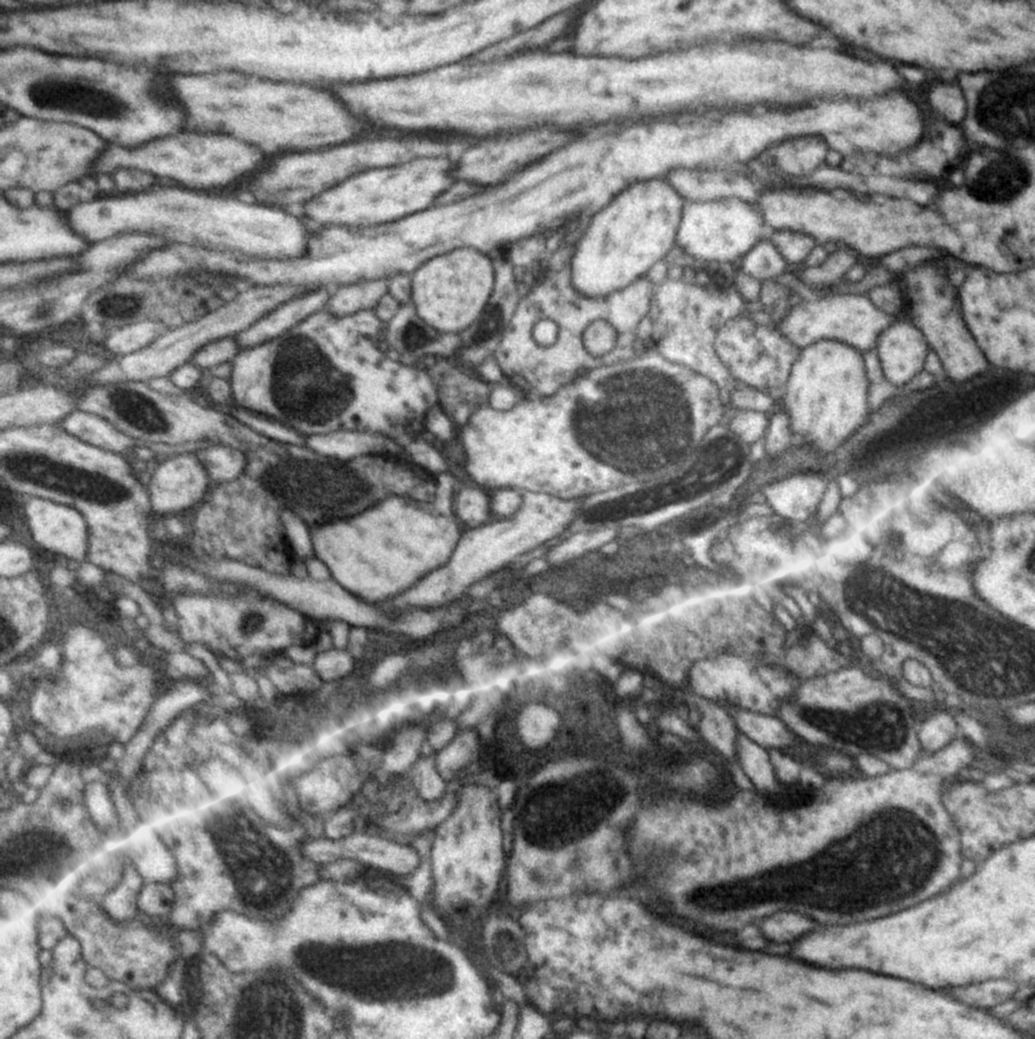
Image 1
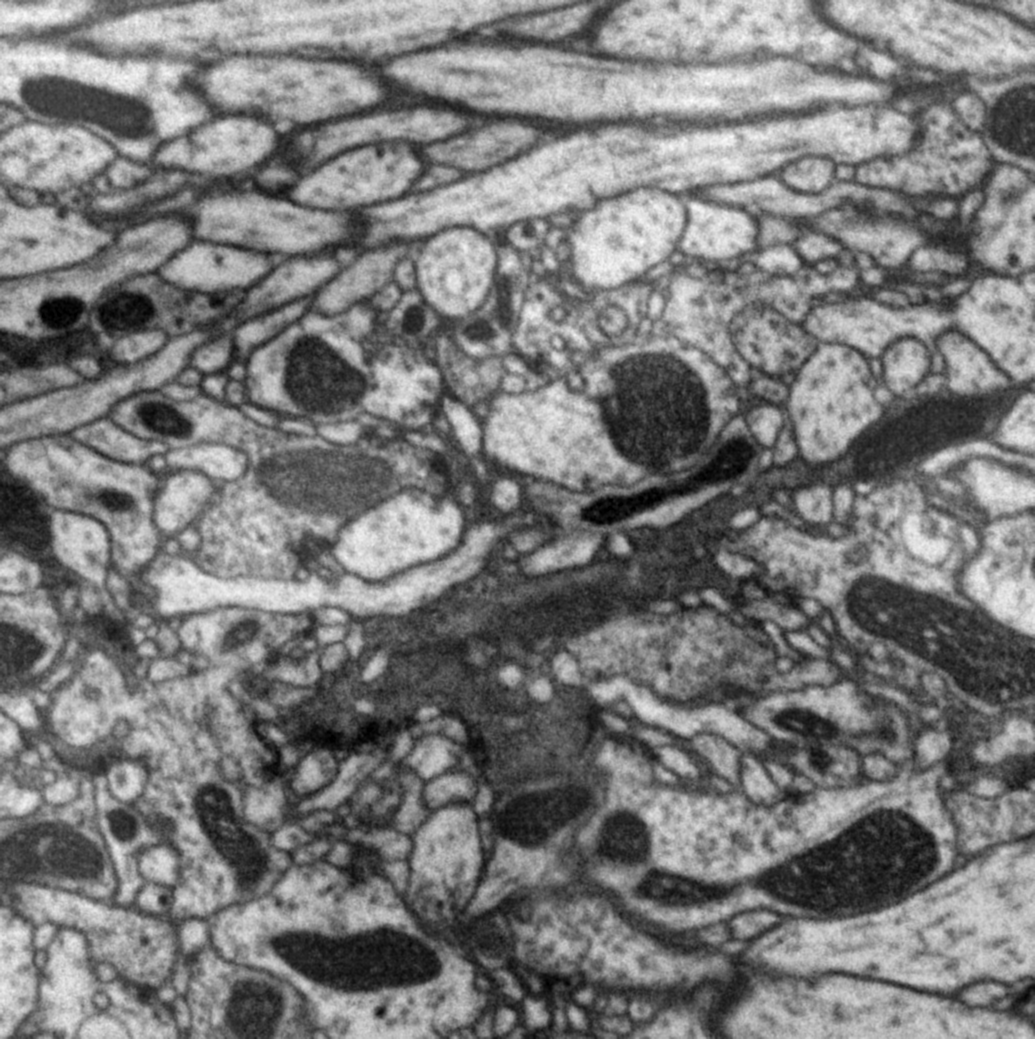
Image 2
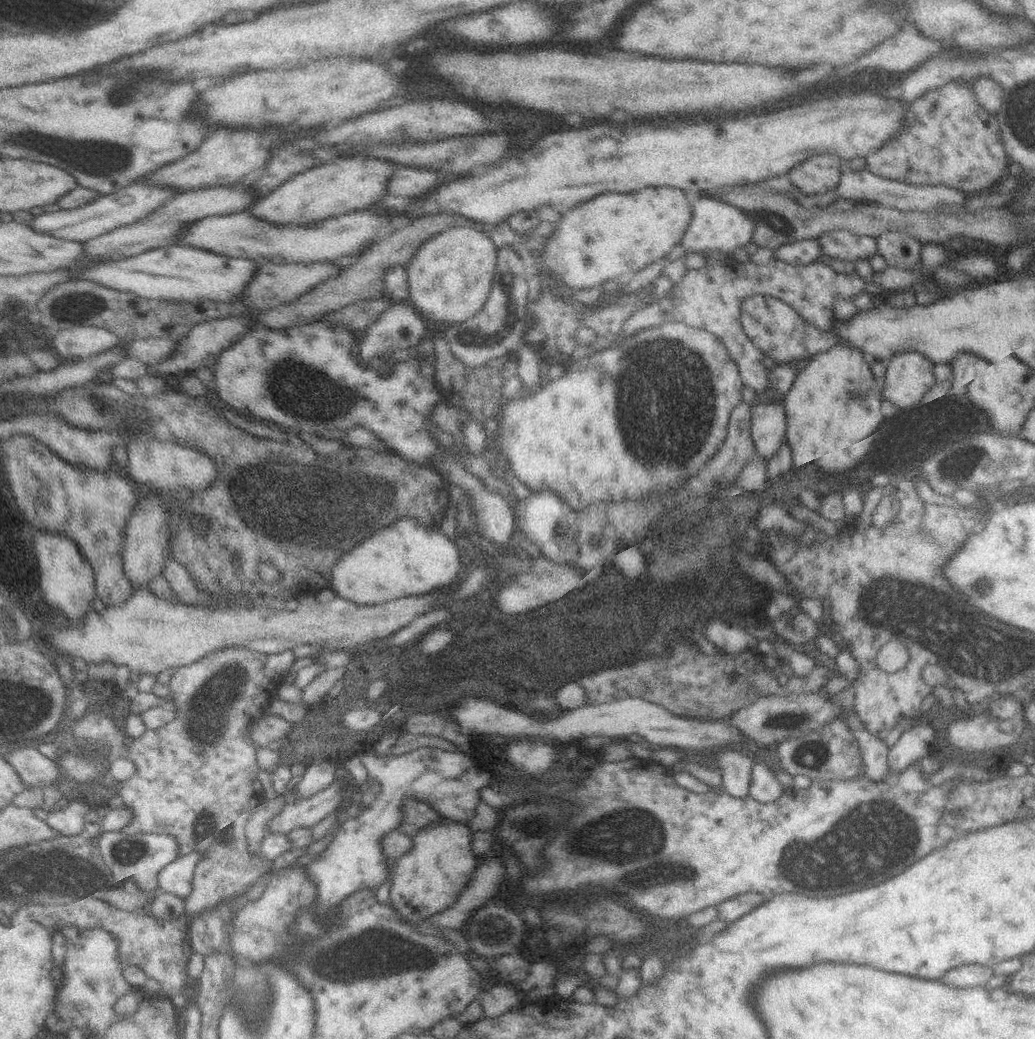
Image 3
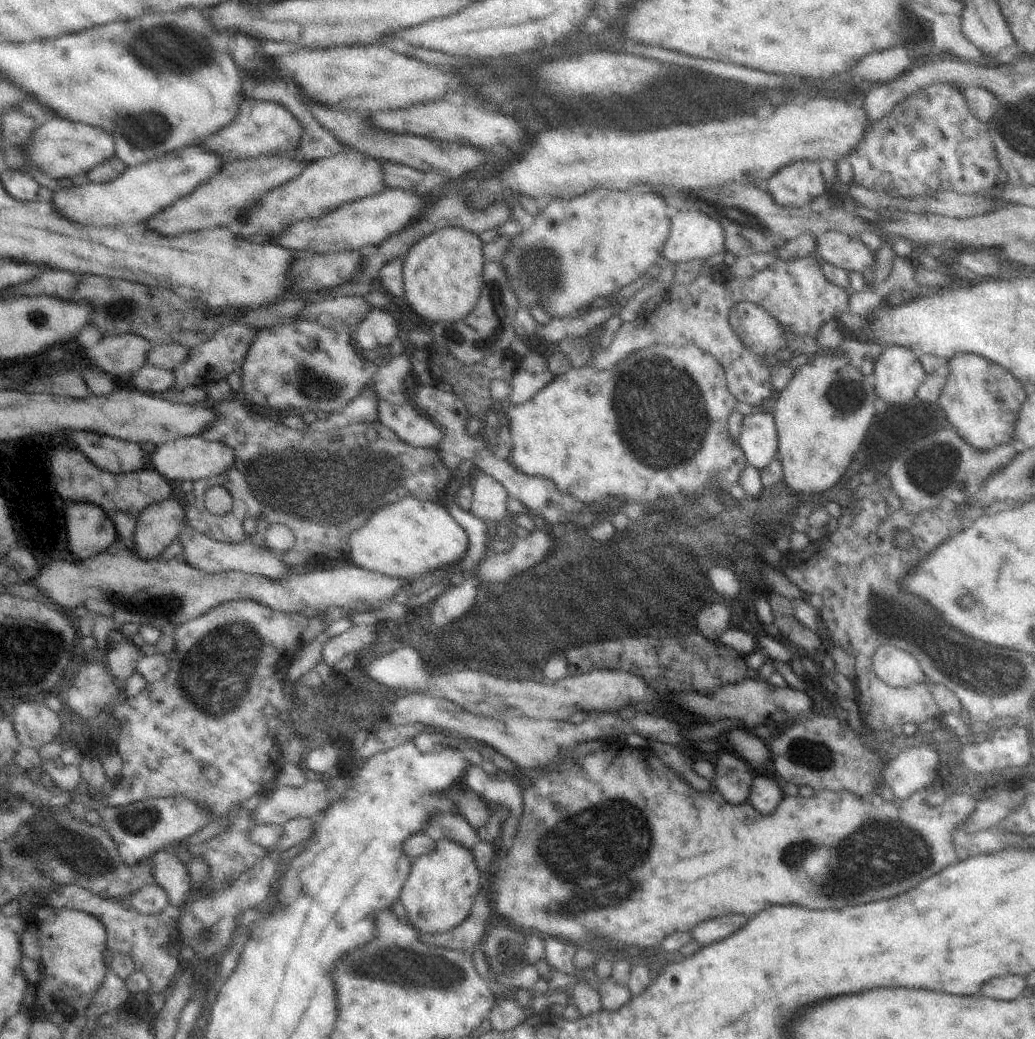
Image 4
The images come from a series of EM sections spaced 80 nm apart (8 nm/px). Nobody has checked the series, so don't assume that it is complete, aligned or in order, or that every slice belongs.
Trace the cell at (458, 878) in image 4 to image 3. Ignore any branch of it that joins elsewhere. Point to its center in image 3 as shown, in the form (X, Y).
(431, 874)

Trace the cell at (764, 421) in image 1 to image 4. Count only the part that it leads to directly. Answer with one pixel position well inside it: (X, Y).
(759, 444)

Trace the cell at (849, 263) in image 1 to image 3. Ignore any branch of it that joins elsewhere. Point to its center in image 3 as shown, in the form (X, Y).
(708, 300)

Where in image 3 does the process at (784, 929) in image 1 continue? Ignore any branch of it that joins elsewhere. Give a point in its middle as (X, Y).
(733, 910)

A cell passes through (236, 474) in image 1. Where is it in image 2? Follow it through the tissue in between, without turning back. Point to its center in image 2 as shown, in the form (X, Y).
(222, 463)

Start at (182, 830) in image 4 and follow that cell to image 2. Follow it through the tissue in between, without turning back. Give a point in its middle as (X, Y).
(128, 833)

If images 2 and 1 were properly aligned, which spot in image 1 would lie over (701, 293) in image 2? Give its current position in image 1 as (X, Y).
(686, 300)

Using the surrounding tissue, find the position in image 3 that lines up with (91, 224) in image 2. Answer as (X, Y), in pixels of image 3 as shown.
(48, 239)

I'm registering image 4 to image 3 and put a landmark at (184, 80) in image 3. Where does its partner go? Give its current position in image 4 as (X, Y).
(214, 44)

